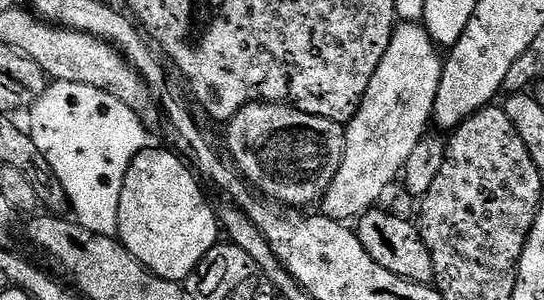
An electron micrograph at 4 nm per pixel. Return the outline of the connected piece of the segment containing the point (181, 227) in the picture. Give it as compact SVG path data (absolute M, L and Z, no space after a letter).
M148 146L129 166L119 203L117 239L153 274L166 280L186 281L221 240L216 209L199 189L196 173L174 151Z

